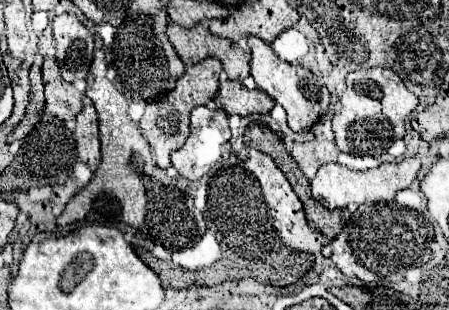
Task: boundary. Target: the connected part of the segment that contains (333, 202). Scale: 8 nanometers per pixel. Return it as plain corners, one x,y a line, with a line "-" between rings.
406,158
406,160
396,162
396,164
386,162
386,164
380,164
374,170
366,170
366,172
350,170
350,168
340,166
340,164
326,164
314,176
314,198
320,200
320,204
326,206
328,210
344,208
350,202
356,202
356,204
392,202
394,194
398,190
404,190
404,188
408,188
412,184
418,170
420,170
420,160
418,158

